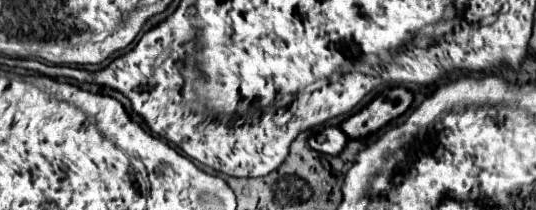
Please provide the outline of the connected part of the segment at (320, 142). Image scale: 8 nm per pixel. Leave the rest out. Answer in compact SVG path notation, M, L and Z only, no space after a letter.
M327 127L319 135L309 137L309 145L315 151L325 153L325 155L341 155L347 141L349 141L349 137L339 127Z

